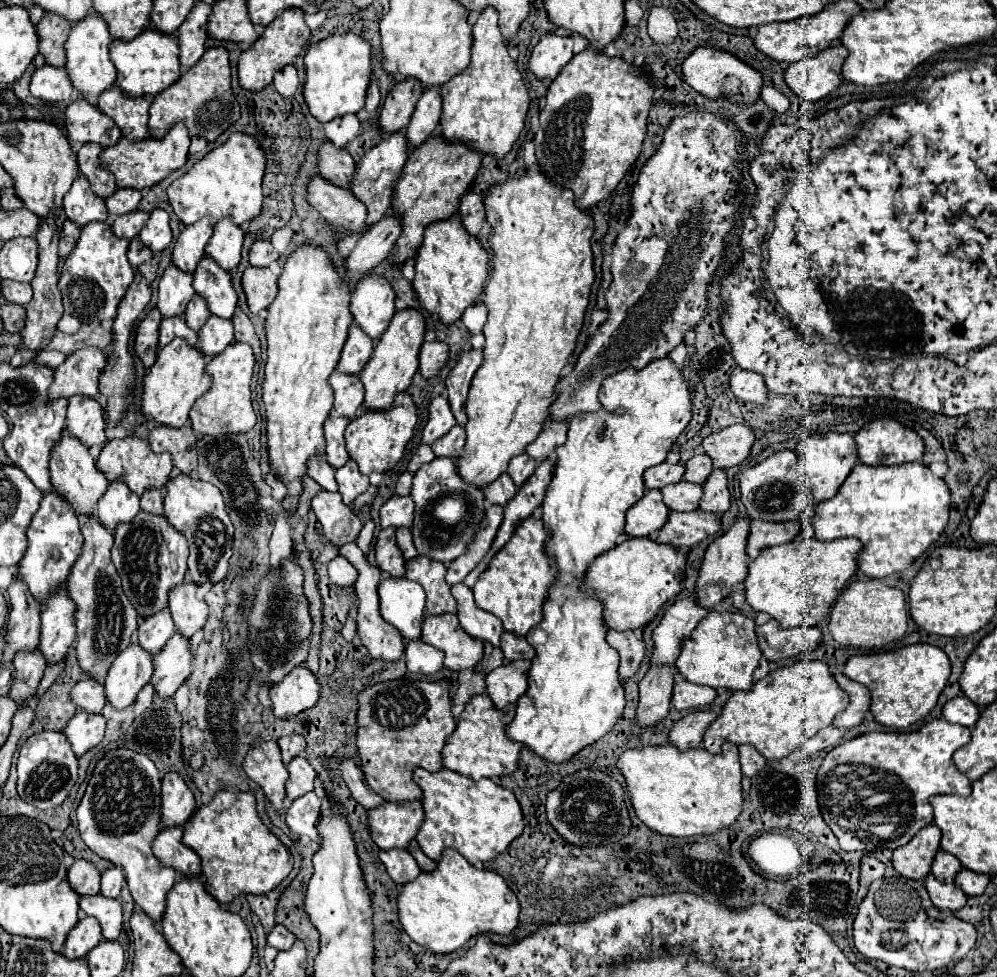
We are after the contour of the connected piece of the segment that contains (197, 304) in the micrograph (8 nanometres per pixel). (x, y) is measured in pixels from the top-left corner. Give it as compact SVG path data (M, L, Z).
M194 295L194 297L190 299L188 307L186 307L186 321L188 321L188 325L190 325L194 331L198 331L198 329L208 321L208 317L210 317L210 311L208 311L208 305L206 305L204 297Z

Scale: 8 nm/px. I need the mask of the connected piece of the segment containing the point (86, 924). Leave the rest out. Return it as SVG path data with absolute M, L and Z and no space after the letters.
M86 915L68 933L62 953L68 959L80 959L80 957L86 957L86 953L90 953L90 949L96 947L100 941L102 941L100 923L96 919L92 919L92 917Z

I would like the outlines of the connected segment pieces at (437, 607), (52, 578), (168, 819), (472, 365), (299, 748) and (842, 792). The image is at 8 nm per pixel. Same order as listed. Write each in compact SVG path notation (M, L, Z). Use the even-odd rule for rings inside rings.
M414 557L406 563L406 579L420 583L426 591L426 615L456 613L456 601L444 577L446 567L428 561L428 557Z
M56 489L48 491L28 527L28 549L18 563L18 575L26 581L28 589L34 597L38 597L40 603L46 601L54 587L62 585L68 579L68 569L72 569L72 561L76 561L76 557L80 555L80 545L82 533L76 511L64 497L60 497Z
M168 771L162 779L162 811L164 811L164 827L182 825L194 813L194 795L186 783L186 779L176 773Z
M468 351L462 353L462 357L458 359L458 363L454 365L454 369L450 371L450 375L446 377L446 389L448 389L448 401L452 407L452 413L456 417L456 423L460 427L466 425L468 417L466 417L466 397L468 397L468 389L472 383L472 377L476 373L476 369L482 365L482 351Z
M290 735L290 737L280 737L278 745L282 749L282 759L284 765L288 765L294 757L298 757L306 749L306 741L300 735Z
M958 695L958 697L950 699L950 701L944 705L942 715L944 715L946 721L944 721L944 719L934 719L934 721L926 723L922 729L918 729L918 731L864 733L864 735L860 735L860 737L854 737L854 739L850 739L850 741L840 743L838 747L834 747L834 749L824 757L824 761L822 761L820 769L818 769L818 775L816 775L818 803L820 803L820 811L822 811L824 821L826 821L828 827L834 831L834 835L838 837L838 843L840 843L840 847L842 847L844 851L866 851L866 853L872 853L872 851L876 851L876 849L896 849L896 847L902 847L902 845L906 845L922 827L926 827L928 823L932 823L932 805L930 805L930 801L928 801L932 795L948 795L948 793L950 793L950 795L968 797L968 793L972 793L972 783L970 783L970 779L968 779L964 773L960 773L960 771L956 769L956 765L954 765L954 761L952 761L952 755L954 755L956 749L960 749L962 745L966 745L966 743L970 741L970 729L968 729L968 727L974 727L974 725L976 725L976 721L978 721L978 717L980 717L980 711L978 711L978 707L976 707L966 695Z

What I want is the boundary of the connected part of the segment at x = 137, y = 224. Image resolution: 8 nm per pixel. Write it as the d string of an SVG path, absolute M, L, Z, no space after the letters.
M132 211L132 213L126 213L126 215L120 215L112 221L112 231L116 237L124 237L124 239L134 239L142 227L146 225L150 213L146 211Z

